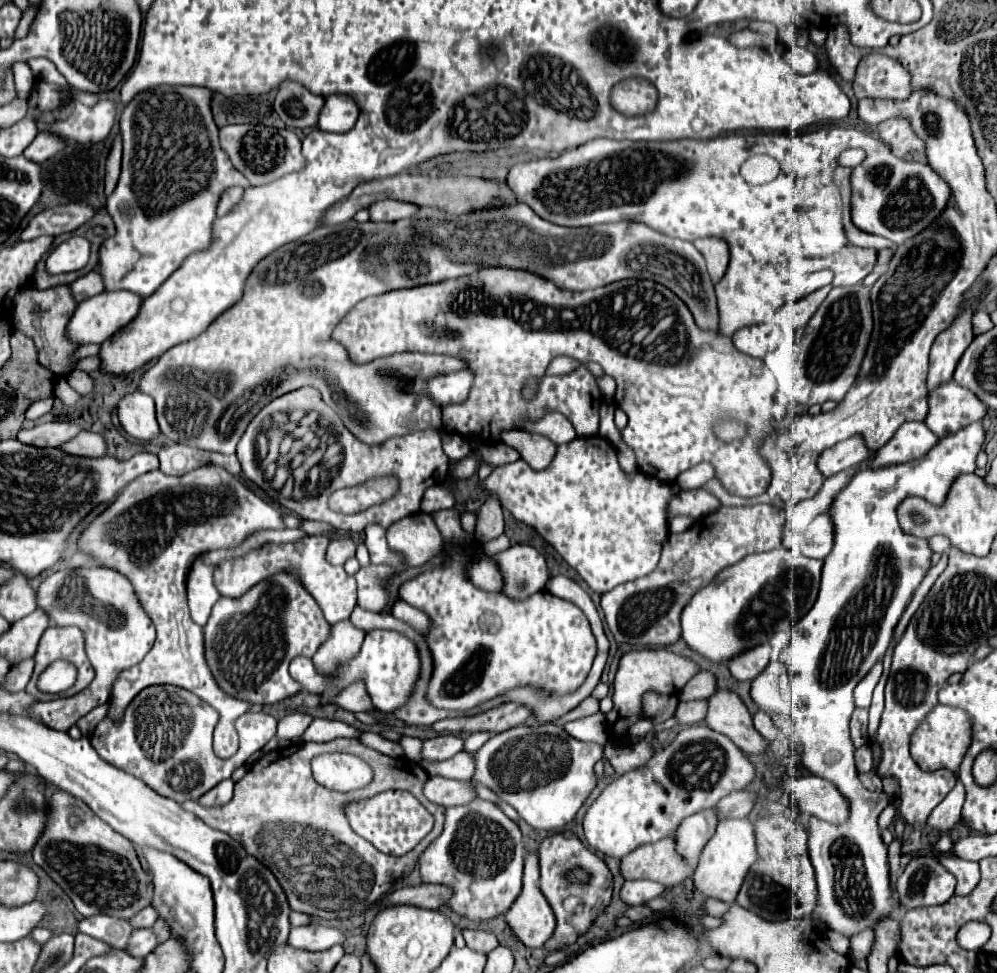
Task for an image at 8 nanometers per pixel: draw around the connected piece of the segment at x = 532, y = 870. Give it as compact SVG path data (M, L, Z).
M526 856L524 886L512 908L506 912L506 922L528 948L540 948L556 930L556 916L540 892L538 858Z

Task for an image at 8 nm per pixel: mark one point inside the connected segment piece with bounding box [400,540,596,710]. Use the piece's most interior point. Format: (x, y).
(484, 643)

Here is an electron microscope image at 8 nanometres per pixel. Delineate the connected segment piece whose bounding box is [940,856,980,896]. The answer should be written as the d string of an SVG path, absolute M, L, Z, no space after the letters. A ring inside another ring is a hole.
M940 858L940 864L944 864L944 868L956 876L958 884L956 884L956 894L958 896L968 896L980 880L980 870L978 870L978 862L970 862L970 860L962 860L962 858Z

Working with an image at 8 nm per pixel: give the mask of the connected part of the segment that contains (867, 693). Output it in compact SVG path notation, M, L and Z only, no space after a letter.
M876 664L876 666L866 674L866 678L854 688L854 706L856 706L856 708L870 708L872 690L874 690L874 686L878 684L880 676L882 676L882 664Z

